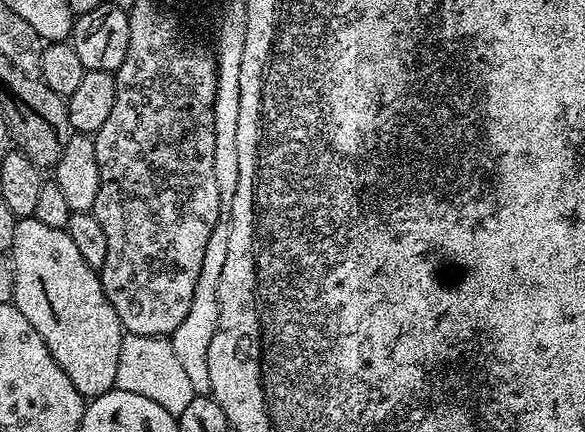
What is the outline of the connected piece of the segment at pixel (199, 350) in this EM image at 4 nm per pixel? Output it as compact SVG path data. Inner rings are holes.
M221 216L214 224L214 232L210 232L210 241L206 243L206 256L202 259L202 272L198 272L198 284L194 284L194 300L190 300L190 310L186 312L186 318L182 324L170 336L174 356L178 356L182 369L190 379L190 385L194 387L197 396L211 395L210 388L210 364L208 353L210 352L210 340L214 340L214 332L218 328L218 280L222 277L222 268L226 261L226 247L230 241L230 224L227 217Z

